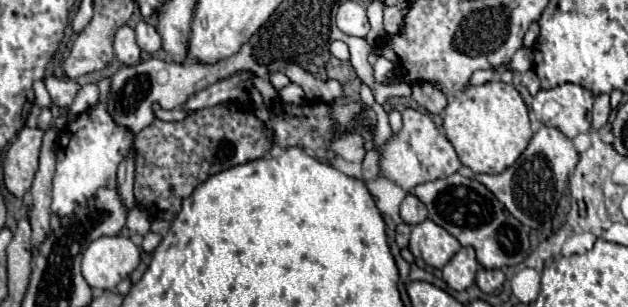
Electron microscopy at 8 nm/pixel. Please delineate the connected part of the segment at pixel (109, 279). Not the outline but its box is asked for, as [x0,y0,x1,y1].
[82,235,140,289]

